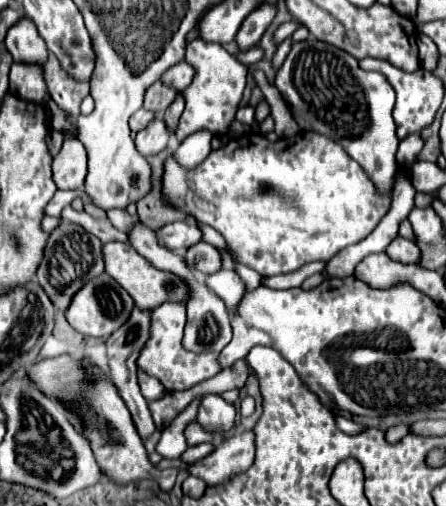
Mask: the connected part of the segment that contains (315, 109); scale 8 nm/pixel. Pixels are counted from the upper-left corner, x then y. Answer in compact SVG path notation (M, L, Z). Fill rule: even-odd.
M319 40L305 42L305 44L309 44L309 48L303 48L299 54L291 52L285 58L283 66L279 68L279 72L275 76L275 86L279 88L281 96L289 104L291 114L297 120L301 130L325 134L327 138L339 142L343 146L343 150L363 168L363 172L373 182L375 190L379 194L387 196L393 186L393 174L395 174L395 166L397 166L395 150L399 144L399 138L395 134L395 122L391 118L391 110L395 104L395 90L391 88L387 78L383 78L383 74L361 70L357 60L351 54L343 52L341 48L323 44Z

